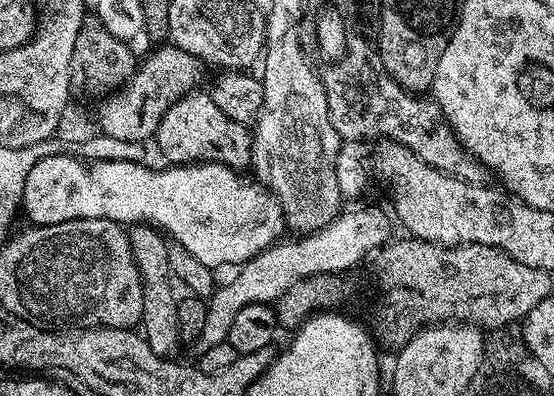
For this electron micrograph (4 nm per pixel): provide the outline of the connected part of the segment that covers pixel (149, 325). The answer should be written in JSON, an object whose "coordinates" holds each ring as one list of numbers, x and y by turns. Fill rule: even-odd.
{"coordinates":[[135,226,130,229,131,252,135,255,135,264,143,275,143,318,141,335,153,350,153,354,164,358,174,357,175,344,180,343,177,310,179,301,177,293,171,289,171,256,167,252,168,241,156,229,150,226]]}

